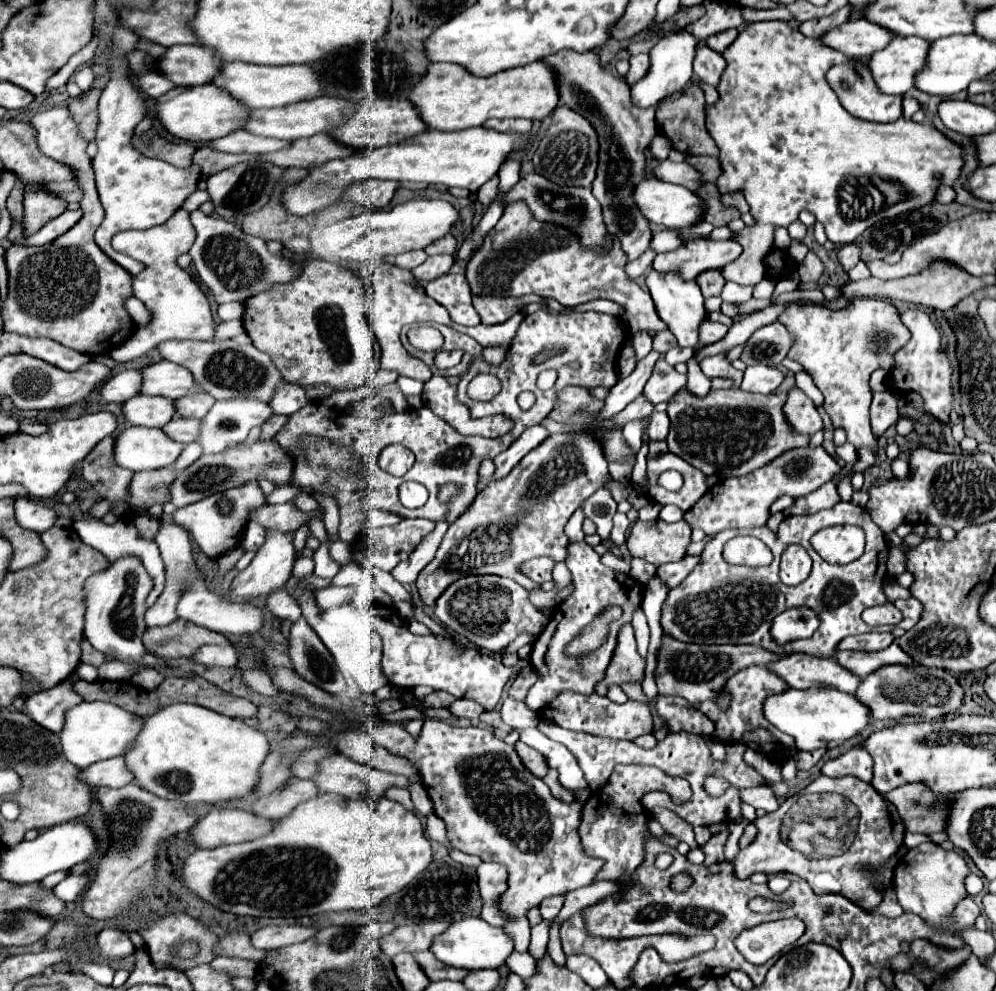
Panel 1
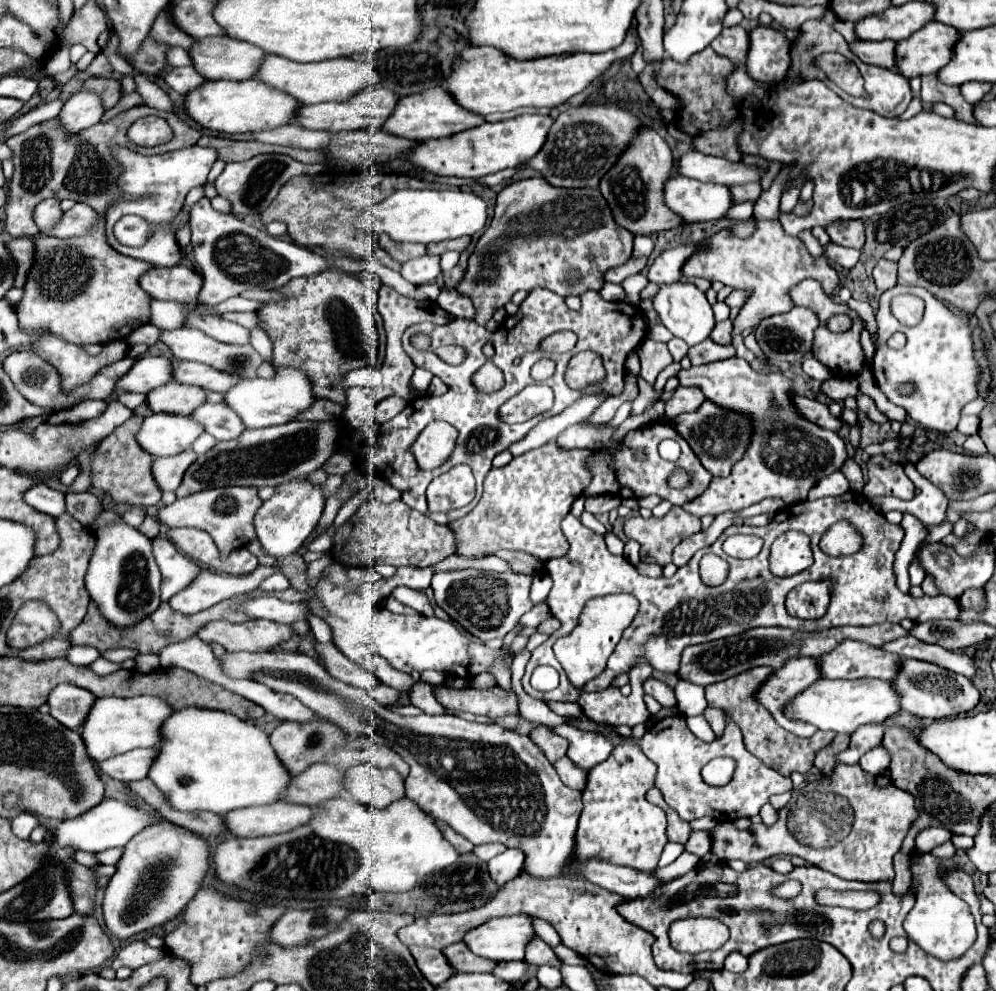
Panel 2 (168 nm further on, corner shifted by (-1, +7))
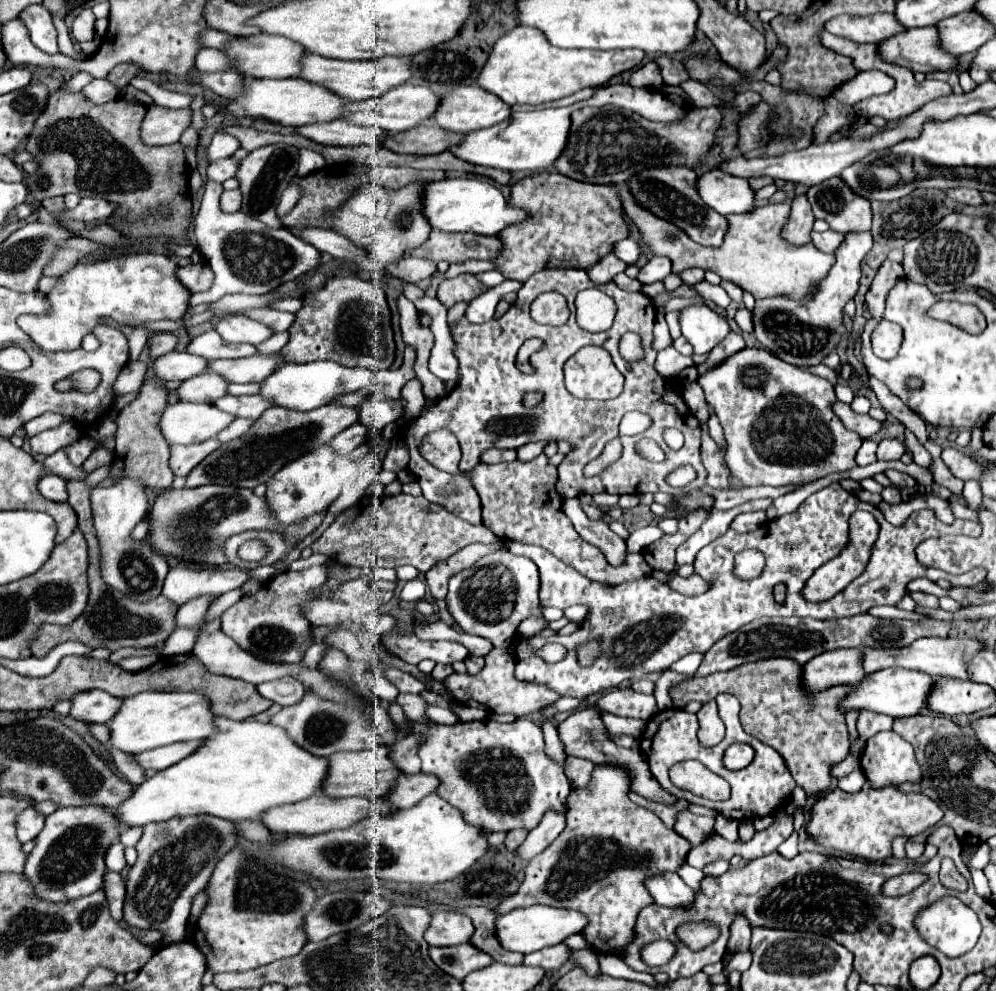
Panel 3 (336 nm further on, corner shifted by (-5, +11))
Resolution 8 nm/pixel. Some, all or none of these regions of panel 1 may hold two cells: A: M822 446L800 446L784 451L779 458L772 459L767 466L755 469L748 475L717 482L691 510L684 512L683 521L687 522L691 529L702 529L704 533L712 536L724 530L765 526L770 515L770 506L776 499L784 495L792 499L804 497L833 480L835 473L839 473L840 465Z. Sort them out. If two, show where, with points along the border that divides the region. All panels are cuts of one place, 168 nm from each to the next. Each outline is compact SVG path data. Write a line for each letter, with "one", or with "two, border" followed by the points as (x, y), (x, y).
A: one

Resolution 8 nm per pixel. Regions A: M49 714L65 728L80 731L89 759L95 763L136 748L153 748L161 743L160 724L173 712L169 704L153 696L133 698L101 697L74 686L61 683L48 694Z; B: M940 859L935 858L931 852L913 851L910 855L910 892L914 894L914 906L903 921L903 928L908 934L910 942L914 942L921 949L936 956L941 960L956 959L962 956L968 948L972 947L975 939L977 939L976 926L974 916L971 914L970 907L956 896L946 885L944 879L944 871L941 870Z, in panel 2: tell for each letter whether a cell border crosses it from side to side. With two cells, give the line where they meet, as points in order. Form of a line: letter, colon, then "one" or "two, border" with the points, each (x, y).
A: two, border (96, 698), (85, 714), (79, 729)
B: one

